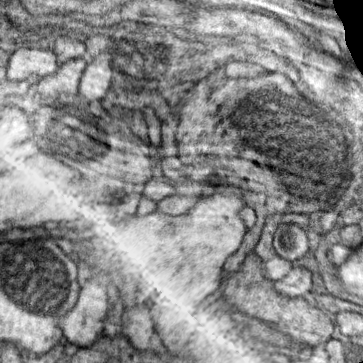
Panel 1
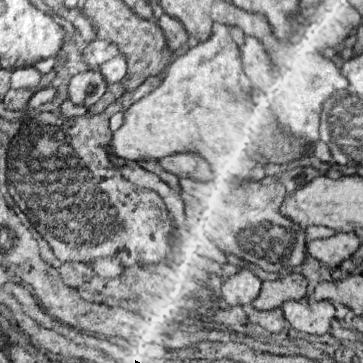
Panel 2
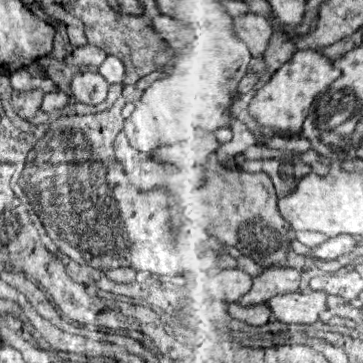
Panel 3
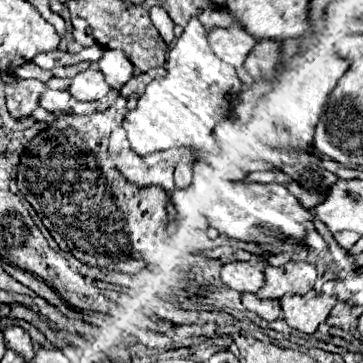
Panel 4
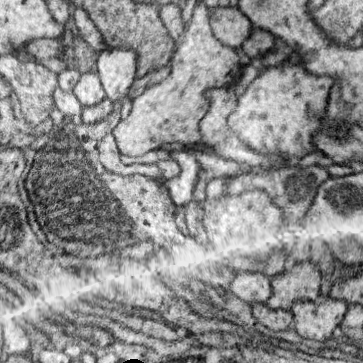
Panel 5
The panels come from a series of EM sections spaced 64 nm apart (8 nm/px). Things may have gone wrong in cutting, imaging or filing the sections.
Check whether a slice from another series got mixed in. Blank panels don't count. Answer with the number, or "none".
none

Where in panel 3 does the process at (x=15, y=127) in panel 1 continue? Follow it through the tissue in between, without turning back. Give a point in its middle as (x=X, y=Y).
(x=339, y=246)

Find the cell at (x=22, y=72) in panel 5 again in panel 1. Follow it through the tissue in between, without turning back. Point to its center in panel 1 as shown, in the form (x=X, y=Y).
(x=353, y=213)

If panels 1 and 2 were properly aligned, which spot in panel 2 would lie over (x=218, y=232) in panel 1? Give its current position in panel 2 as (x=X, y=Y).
(x=156, y=121)

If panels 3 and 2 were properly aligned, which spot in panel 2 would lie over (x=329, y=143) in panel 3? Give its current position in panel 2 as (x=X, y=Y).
(x=349, y=148)

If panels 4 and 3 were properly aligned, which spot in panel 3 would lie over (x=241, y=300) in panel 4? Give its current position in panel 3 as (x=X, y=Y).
(x=228, y=307)

